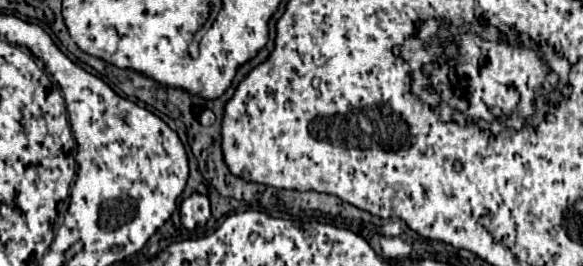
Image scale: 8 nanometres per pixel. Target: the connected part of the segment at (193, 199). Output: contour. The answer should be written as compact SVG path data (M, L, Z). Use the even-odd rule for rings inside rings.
M192 193L190 197L186 197L180 205L180 219L182 219L182 225L186 229L206 225L206 221L210 219L208 197L200 195L200 193Z

